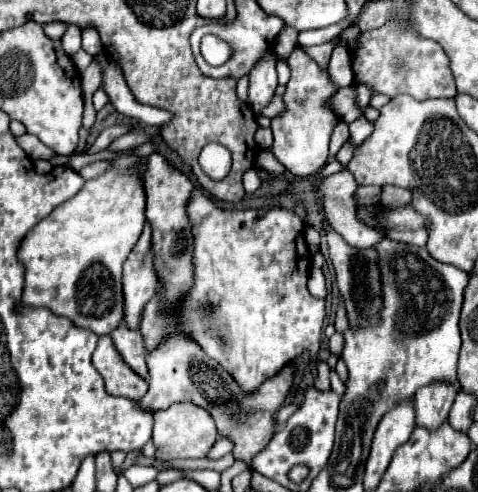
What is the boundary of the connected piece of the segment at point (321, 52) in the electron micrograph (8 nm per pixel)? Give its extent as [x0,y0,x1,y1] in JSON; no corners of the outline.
[306,42,334,68]

